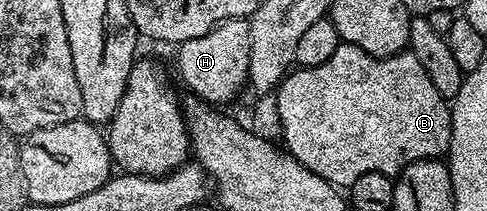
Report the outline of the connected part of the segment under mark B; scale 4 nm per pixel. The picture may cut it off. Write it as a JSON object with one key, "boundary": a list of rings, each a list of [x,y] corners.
{"boundary":[[[340,44],[318,67],[296,67],[285,76],[274,93],[280,120],[282,145],[298,163],[337,187],[351,187],[358,175],[378,171],[399,175],[410,163],[431,161],[447,154],[452,138],[449,102],[430,83],[430,75],[411,51],[392,57],[375,57],[353,45]]]}

